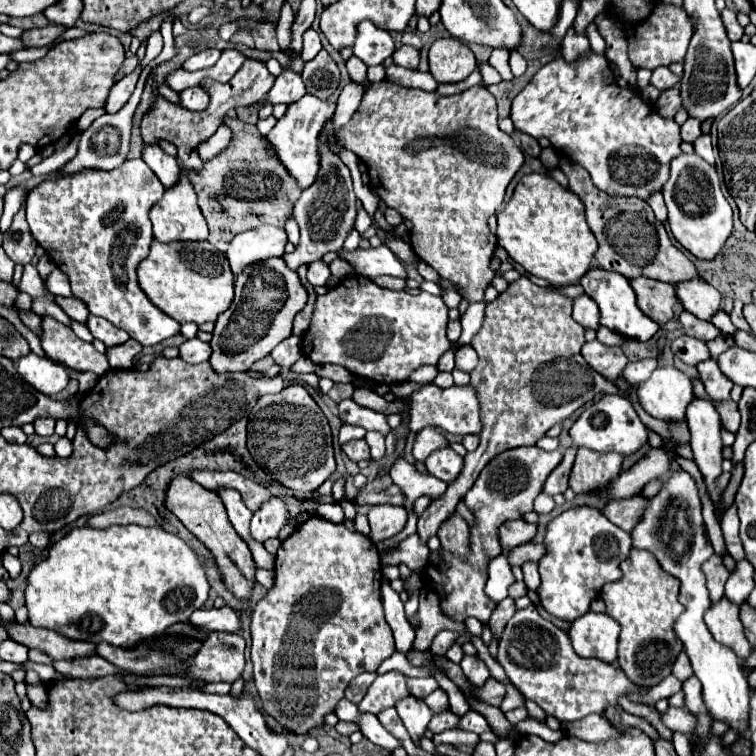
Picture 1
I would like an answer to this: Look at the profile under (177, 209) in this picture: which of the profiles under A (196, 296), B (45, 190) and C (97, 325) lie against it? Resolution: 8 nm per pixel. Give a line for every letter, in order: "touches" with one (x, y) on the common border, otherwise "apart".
A: touches (179, 240)
B: touches (149, 217)
C: apart

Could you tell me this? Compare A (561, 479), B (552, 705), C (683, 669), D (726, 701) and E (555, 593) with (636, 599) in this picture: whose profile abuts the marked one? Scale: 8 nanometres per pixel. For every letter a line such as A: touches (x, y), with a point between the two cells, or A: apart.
A: apart
B: touches (631, 679)
C: touches (675, 661)
D: touches (678, 590)
E: touches (619, 570)

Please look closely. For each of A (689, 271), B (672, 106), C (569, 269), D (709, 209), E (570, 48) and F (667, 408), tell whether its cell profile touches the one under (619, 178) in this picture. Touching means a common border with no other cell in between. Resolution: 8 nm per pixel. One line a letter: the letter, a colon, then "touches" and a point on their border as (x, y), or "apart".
A: touches (596, 186)
B: touches (659, 114)
C: apart
D: touches (669, 171)
E: touches (575, 60)
F: apart

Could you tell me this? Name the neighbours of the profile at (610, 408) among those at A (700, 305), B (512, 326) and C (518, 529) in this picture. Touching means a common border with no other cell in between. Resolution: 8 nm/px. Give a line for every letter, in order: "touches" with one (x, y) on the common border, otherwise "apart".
A: apart
B: touches (611, 393)
C: apart

